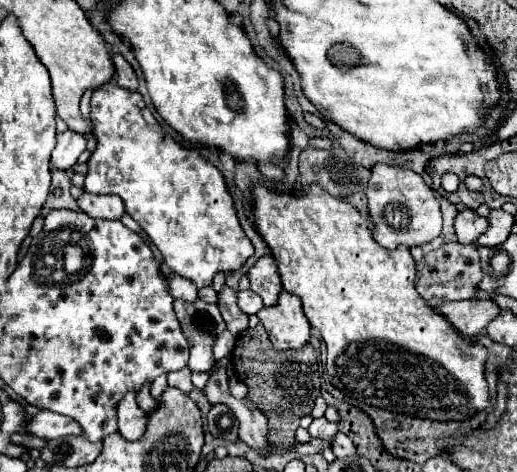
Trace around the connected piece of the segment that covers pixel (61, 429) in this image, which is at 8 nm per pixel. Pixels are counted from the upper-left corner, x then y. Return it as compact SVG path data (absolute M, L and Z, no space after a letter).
M41 410L37 416L31 418L29 422L29 432L39 438L61 438L61 436L71 436L71 434L81 434L81 426L69 418L61 416L57 412Z

